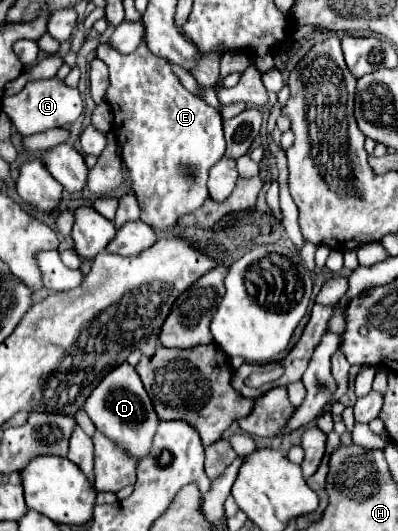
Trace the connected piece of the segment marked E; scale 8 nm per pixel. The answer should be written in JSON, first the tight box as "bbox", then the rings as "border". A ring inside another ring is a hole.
{"bbox":[96,42,226,232],"border":[[[108,42],[96,48],[96,56],[104,60],[110,70],[110,84],[106,88],[106,100],[114,114],[114,134],[120,144],[122,162],[126,164],[128,176],[132,180],[132,190],[140,204],[140,220],[152,230],[162,232],[174,228],[184,214],[196,212],[208,198],[208,172],[224,156],[226,142],[222,136],[222,116],[216,108],[192,96],[172,72],[164,58],[154,56],[146,44],[140,44],[134,52],[122,54],[114,50]]]}

